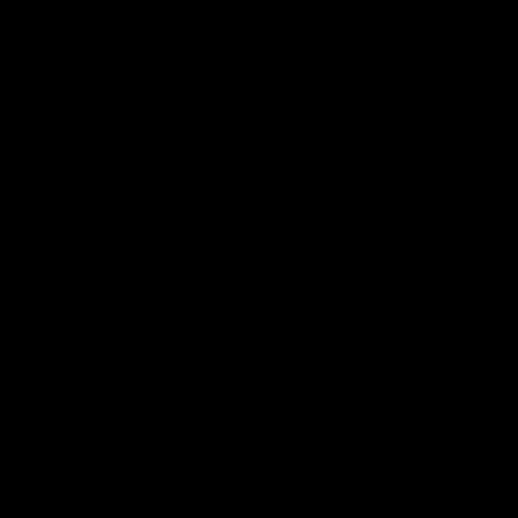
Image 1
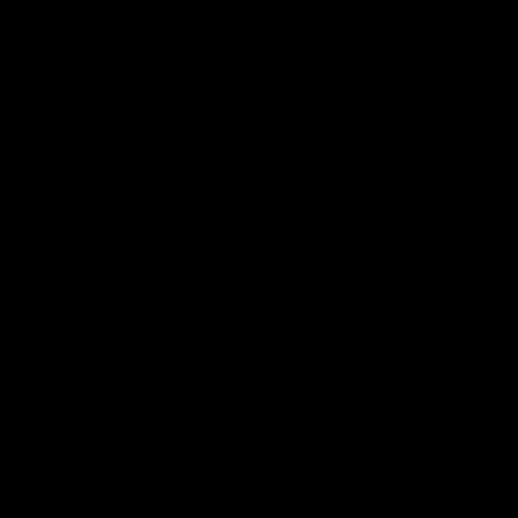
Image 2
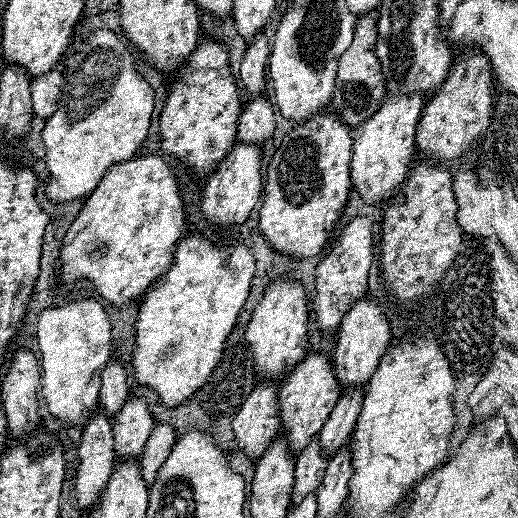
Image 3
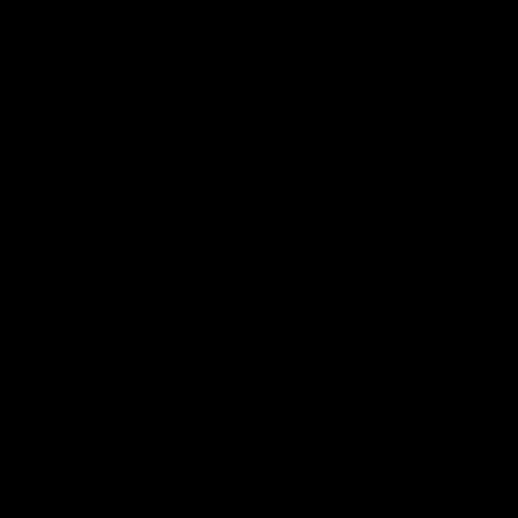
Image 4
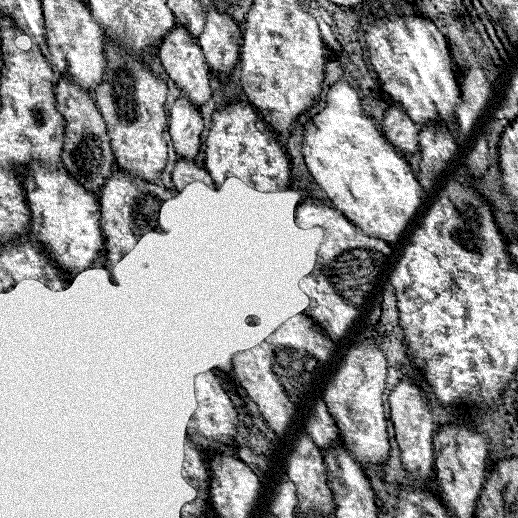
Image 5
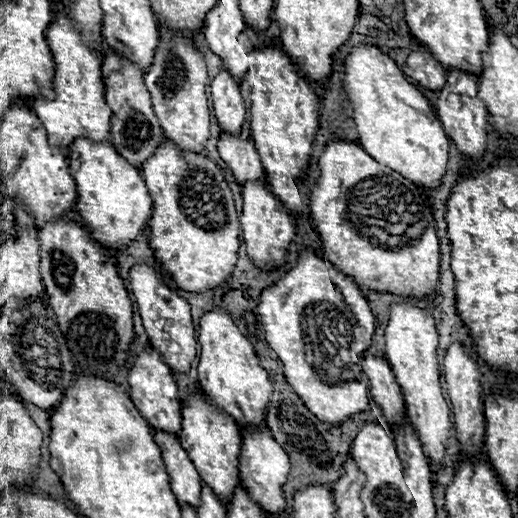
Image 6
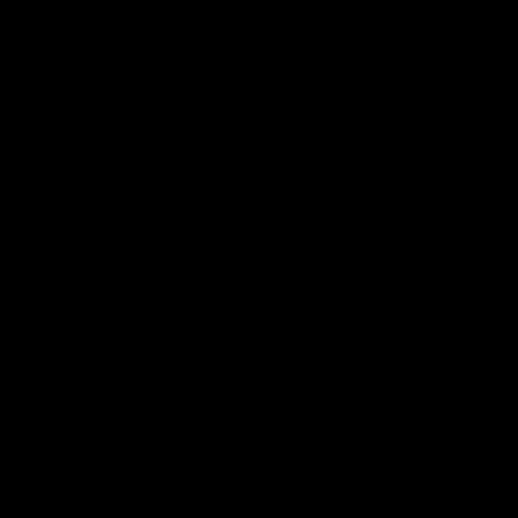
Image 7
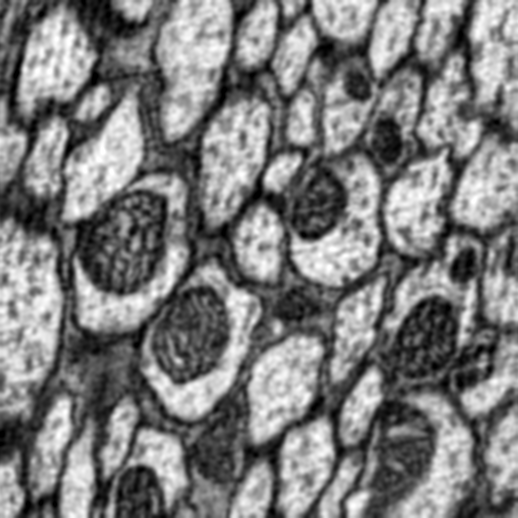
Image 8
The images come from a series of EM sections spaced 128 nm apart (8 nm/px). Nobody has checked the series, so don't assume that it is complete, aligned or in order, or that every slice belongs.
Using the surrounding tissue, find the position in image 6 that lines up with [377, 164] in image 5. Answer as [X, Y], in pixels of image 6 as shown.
[403, 96]

